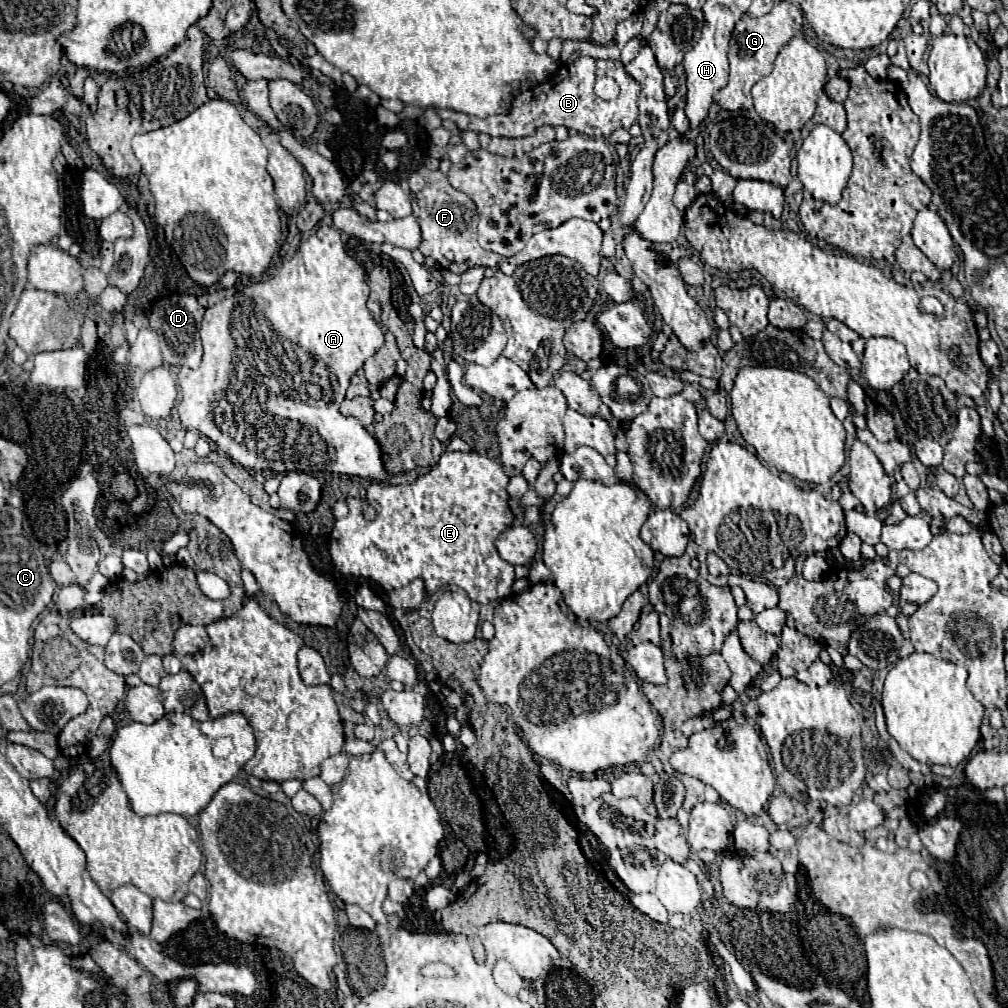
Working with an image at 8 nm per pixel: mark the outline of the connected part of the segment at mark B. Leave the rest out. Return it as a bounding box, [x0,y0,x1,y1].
[436,57,642,139]

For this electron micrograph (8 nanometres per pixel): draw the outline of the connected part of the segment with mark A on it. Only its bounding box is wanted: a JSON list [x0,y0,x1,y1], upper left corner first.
[178,225,390,483]

